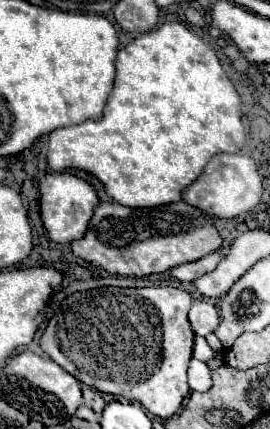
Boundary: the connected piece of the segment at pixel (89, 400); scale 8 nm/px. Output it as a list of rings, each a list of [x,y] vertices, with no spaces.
[[[82,385],[82,393],[84,393],[84,405],[94,409],[96,413],[102,413],[102,409],[106,405],[106,401],[102,399],[102,393],[96,389],[90,389],[88,385]]]

